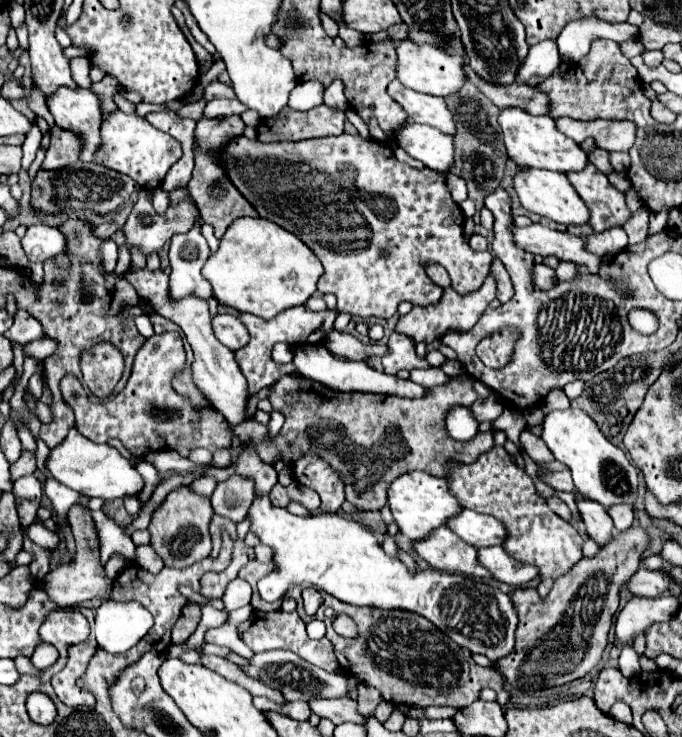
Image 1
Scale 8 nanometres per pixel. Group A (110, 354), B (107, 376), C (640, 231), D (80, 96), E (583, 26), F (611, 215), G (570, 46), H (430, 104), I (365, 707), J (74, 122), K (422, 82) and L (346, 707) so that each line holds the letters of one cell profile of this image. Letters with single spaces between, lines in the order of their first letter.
A B
C
D J
E G
F
H
I
K
L

